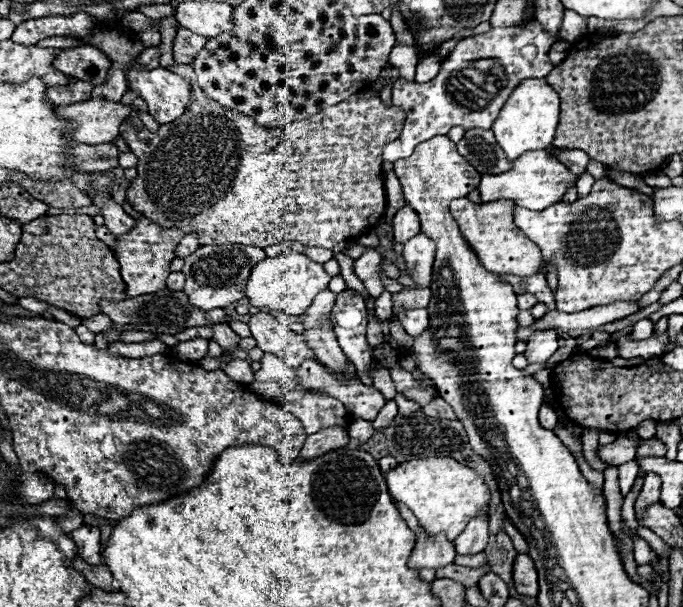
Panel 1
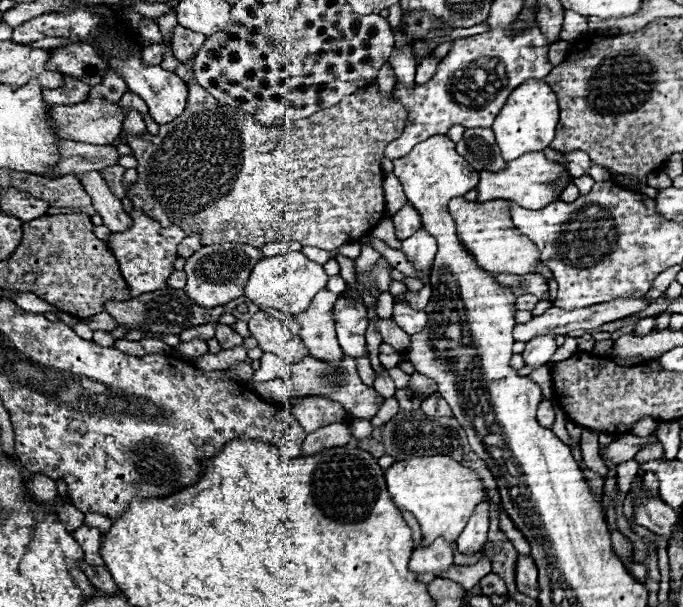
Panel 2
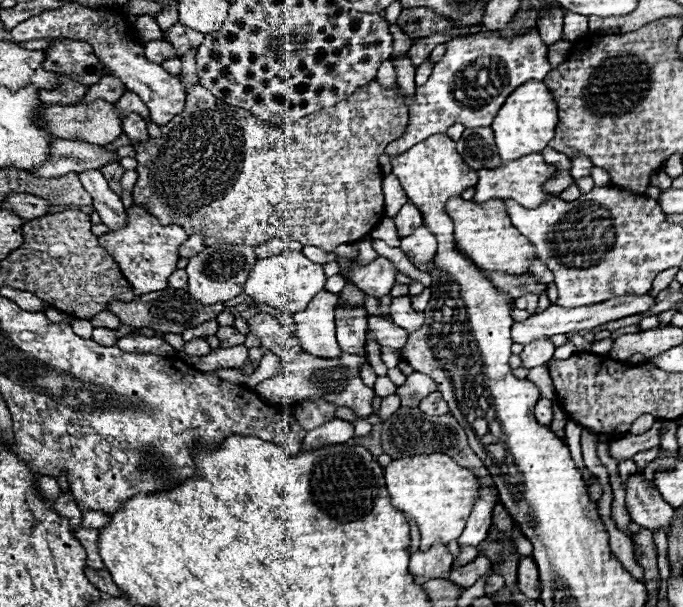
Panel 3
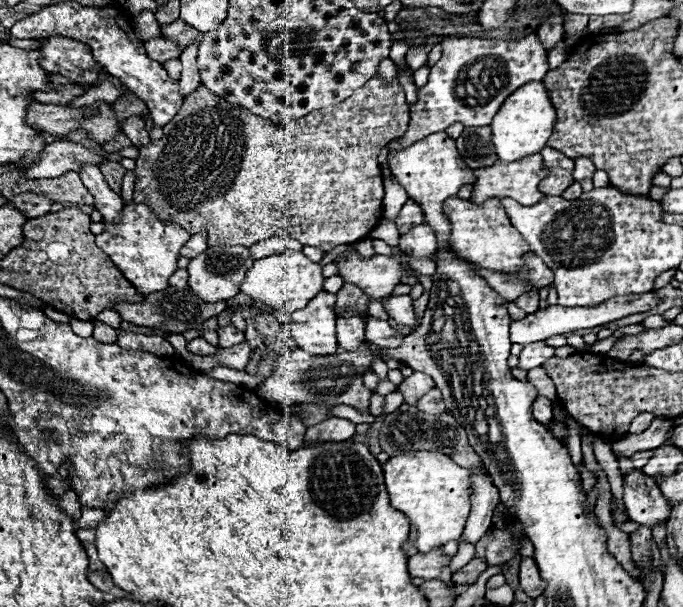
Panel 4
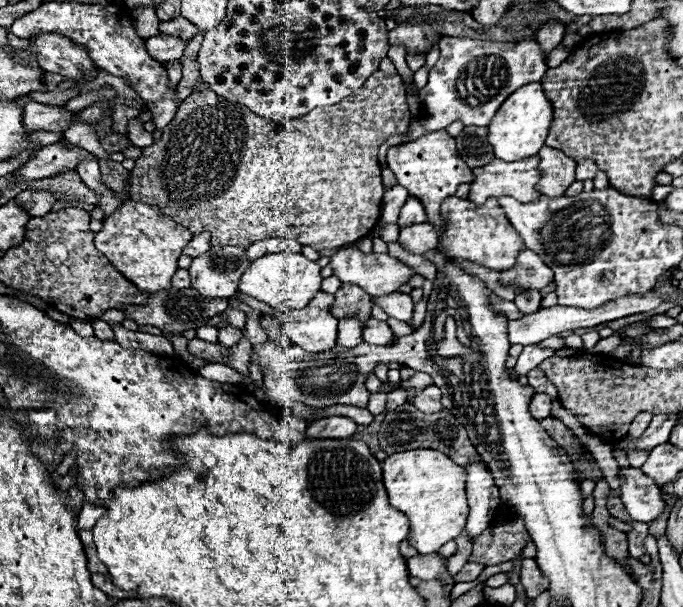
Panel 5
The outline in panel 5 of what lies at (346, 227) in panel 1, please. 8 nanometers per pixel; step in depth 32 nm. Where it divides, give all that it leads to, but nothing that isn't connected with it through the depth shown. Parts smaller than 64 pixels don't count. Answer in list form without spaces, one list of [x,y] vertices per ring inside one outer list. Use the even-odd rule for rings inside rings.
[[[376,70],[364,86],[360,86],[352,96],[346,96],[340,104],[334,106],[324,106],[308,112],[306,116],[298,120],[288,120],[284,124],[272,122],[268,118],[262,118],[258,114],[252,114],[244,104],[232,104],[224,100],[222,96],[214,94],[212,90],[204,92],[192,92],[178,108],[174,120],[164,128],[164,134],[160,140],[156,140],[152,146],[142,148],[142,156],[136,158],[136,166],[130,172],[130,198],[132,200],[142,200],[146,204],[160,206],[166,216],[172,216],[178,224],[184,228],[190,228],[190,232],[198,234],[202,230],[208,230],[212,234],[212,244],[214,246],[240,246],[248,248],[250,244],[264,240],[264,238],[292,238],[300,242],[302,246],[312,246],[314,250],[324,250],[324,248],[338,248],[338,246],[348,246],[354,244],[358,238],[366,236],[380,218],[380,206],[382,206],[382,180],[380,180],[380,166],[378,166],[378,146],[394,134],[406,132],[410,126],[410,110],[406,102],[406,88],[400,80],[398,74],[384,76],[382,70]]]

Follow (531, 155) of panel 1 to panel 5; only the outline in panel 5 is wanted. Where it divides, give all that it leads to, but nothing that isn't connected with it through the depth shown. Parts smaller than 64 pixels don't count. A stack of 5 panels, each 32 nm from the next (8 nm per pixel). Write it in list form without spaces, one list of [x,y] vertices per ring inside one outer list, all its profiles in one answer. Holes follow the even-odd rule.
[[[530,156],[518,162],[504,162],[494,158],[492,162],[474,168],[468,200],[474,204],[484,204],[492,196],[512,196],[520,202],[536,200],[540,196],[534,190],[534,184],[540,180],[538,162],[538,156]]]

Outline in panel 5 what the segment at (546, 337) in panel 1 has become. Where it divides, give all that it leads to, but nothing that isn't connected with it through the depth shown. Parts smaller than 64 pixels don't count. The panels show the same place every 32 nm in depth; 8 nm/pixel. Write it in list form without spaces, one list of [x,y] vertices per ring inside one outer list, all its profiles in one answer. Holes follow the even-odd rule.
[[[532,344],[532,346],[524,348],[522,354],[518,356],[518,362],[516,362],[516,366],[514,366],[514,372],[516,372],[518,376],[528,376],[530,370],[538,368],[538,364],[540,364],[542,360],[550,358],[552,354],[554,354],[554,350],[544,350],[544,348],[540,348],[540,346]]]

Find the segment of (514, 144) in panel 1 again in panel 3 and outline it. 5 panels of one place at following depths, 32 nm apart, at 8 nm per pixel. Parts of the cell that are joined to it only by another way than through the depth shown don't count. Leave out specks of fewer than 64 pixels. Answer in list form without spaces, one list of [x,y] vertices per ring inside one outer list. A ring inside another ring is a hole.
[[[530,80],[528,84],[522,84],[520,88],[516,88],[516,92],[512,92],[512,96],[508,96],[508,100],[504,102],[504,106],[500,108],[500,112],[492,122],[494,140],[500,158],[504,162],[510,162],[510,160],[518,160],[524,154],[542,152],[548,146],[548,140],[552,140],[554,136],[556,122],[558,122],[558,110],[546,84],[538,80]]]

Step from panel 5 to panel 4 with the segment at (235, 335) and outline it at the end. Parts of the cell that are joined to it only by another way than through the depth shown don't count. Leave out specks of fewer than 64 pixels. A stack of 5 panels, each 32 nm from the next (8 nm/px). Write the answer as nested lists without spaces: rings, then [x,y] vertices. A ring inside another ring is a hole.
[[[234,326],[218,328],[218,336],[220,336],[220,346],[222,348],[230,348],[230,346],[236,346],[236,344],[244,342],[244,332],[240,332]]]

